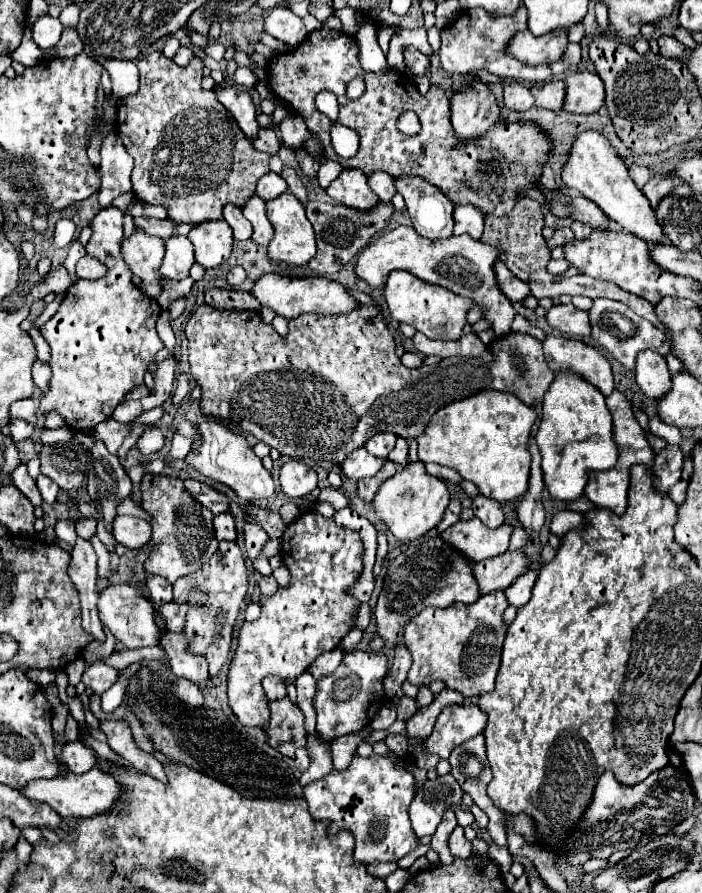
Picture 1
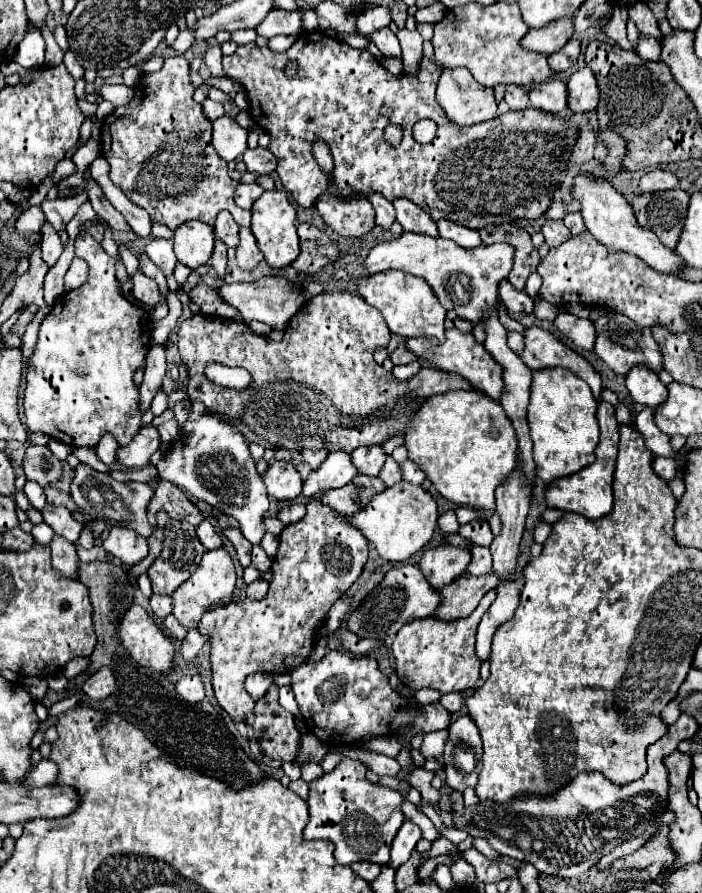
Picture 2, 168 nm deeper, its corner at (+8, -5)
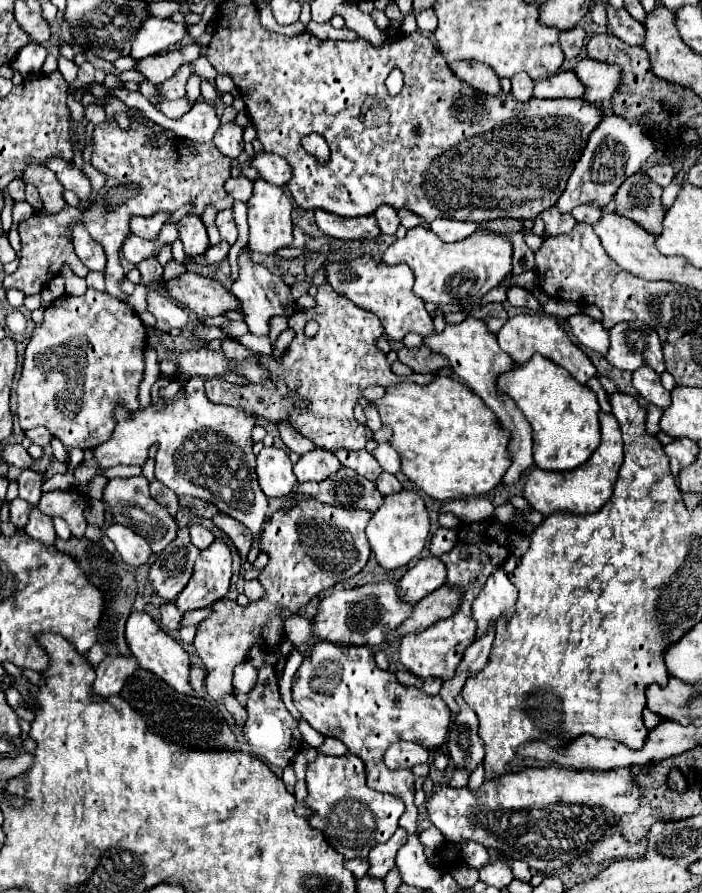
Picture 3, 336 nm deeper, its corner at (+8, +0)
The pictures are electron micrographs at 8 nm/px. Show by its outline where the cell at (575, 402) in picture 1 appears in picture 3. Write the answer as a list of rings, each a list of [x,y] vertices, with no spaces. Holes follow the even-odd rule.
[[[535,354],[529,362],[521,364],[521,366],[515,366],[511,372],[505,372],[503,376],[499,376],[497,388],[499,388],[499,392],[513,398],[517,408],[521,408],[527,422],[531,424],[531,430],[533,430],[533,460],[541,470],[573,470],[573,468],[581,466],[583,462],[587,462],[589,456],[599,446],[601,432],[599,432],[597,416],[599,416],[601,408],[597,404],[595,392],[589,390],[587,386],[579,384],[565,368],[559,368],[555,362]]]

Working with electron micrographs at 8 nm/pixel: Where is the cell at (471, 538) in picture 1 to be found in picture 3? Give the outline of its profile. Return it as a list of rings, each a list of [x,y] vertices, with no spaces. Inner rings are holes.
[[[427,556],[419,560],[399,580],[399,598],[409,604],[417,604],[429,592],[443,586],[445,574],[445,564],[439,558]]]

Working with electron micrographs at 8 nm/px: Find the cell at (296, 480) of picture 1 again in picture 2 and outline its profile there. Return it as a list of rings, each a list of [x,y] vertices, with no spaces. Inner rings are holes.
[[[273,461],[263,475],[265,487],[277,501],[293,501],[301,495],[303,479],[299,471],[287,461]]]

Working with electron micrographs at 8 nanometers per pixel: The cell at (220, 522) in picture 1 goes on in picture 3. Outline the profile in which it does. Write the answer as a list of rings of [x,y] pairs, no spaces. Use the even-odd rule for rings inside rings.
[[[199,524],[189,526],[189,534],[191,534],[191,544],[195,544],[199,550],[205,550],[215,540],[215,536],[207,528],[203,528]]]

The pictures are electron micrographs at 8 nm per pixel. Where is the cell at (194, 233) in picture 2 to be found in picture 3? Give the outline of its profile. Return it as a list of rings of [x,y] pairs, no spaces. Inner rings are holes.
[[[187,214],[185,218],[179,220],[179,238],[185,246],[187,256],[199,256],[211,246],[205,226],[203,226],[201,218],[195,214]]]

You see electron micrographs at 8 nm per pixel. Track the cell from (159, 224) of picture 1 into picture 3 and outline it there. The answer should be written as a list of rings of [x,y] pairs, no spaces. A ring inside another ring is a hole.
[[[47,158],[45,166],[55,172],[57,180],[63,184],[65,190],[73,190],[83,202],[91,200],[91,184],[77,166],[71,166],[71,162],[65,162],[61,158]]]

